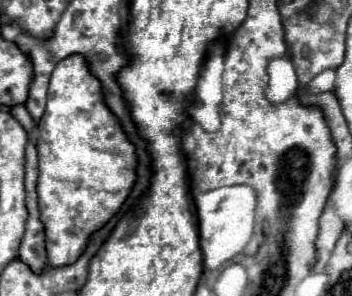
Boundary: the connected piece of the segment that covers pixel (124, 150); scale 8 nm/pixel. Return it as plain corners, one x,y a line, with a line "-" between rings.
67,57
59,61
49,79
47,109
39,123
37,153
39,153
39,211
41,223
45,225
45,247
51,267
63,267
75,263
83,253
89,235
101,229
125,203
133,183
135,183
135,147
125,137
119,121
109,113
103,103
103,91
97,77
89,73
83,57

